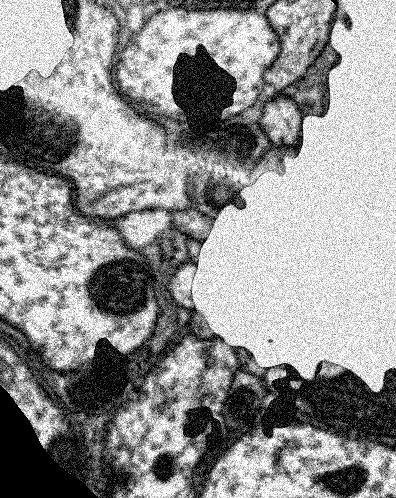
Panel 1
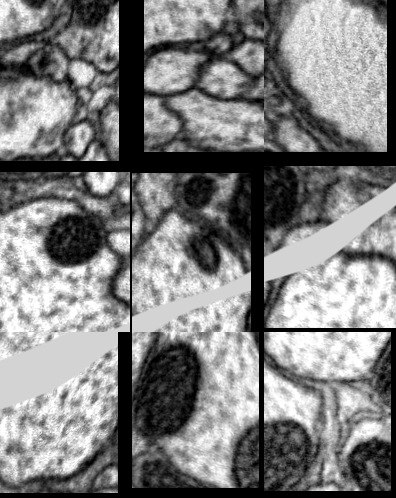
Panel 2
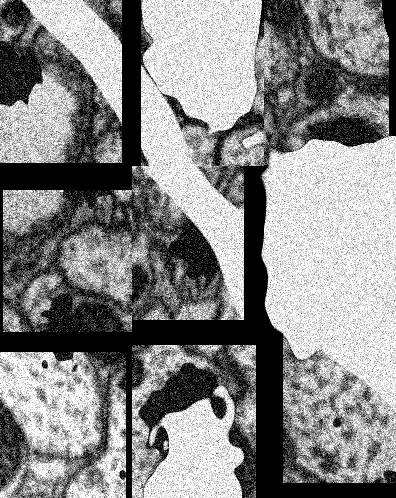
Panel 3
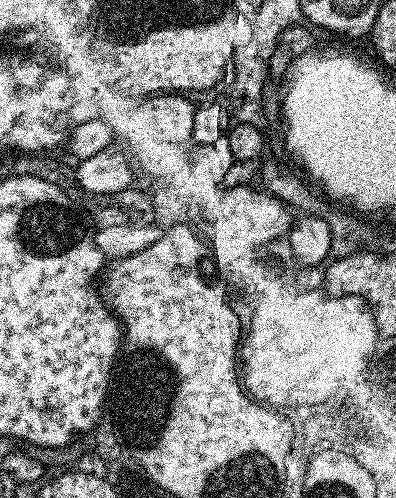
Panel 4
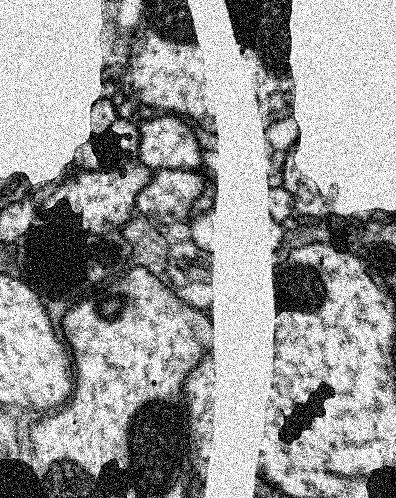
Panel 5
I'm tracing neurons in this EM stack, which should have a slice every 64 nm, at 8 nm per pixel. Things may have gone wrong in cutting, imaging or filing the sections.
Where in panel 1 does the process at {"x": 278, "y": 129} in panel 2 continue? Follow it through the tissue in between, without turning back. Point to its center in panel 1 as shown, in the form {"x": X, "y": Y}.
{"x": 281, "y": 120}

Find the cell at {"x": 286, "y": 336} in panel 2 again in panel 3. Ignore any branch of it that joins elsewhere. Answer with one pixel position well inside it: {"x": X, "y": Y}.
{"x": 50, "y": 384}

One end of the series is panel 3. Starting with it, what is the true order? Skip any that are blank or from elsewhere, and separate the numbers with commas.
3, 1, 4, 5, 2

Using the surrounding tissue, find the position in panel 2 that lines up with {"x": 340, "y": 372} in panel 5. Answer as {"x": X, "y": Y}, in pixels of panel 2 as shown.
{"x": 38, "y": 317}

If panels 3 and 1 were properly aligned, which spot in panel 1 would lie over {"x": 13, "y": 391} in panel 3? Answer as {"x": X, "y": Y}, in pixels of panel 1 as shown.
{"x": 233, "y": 29}

